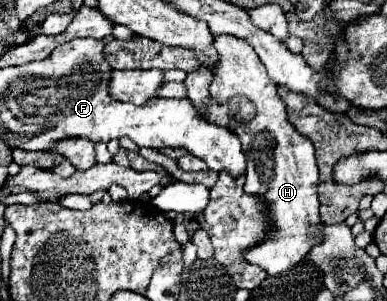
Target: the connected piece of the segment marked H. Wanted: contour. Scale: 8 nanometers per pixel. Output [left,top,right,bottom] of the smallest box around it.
[210,36,322,276]

